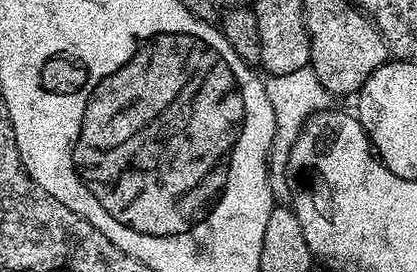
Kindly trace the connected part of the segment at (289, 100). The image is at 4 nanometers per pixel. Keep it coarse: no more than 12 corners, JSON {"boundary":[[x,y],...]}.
{"boundary":[[309,66],[264,80],[276,121],[268,156],[274,204],[295,194],[288,169],[306,118],[333,97]]}

